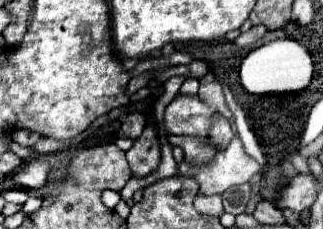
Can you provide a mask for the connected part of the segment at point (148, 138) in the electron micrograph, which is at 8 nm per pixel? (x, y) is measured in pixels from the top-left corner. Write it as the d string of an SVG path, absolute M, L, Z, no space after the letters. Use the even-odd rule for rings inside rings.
M154 117L148 119L144 133L132 145L132 149L126 151L126 157L128 157L128 163L130 163L134 177L146 177L152 171L156 171L156 167L160 163L160 141L156 137Z

